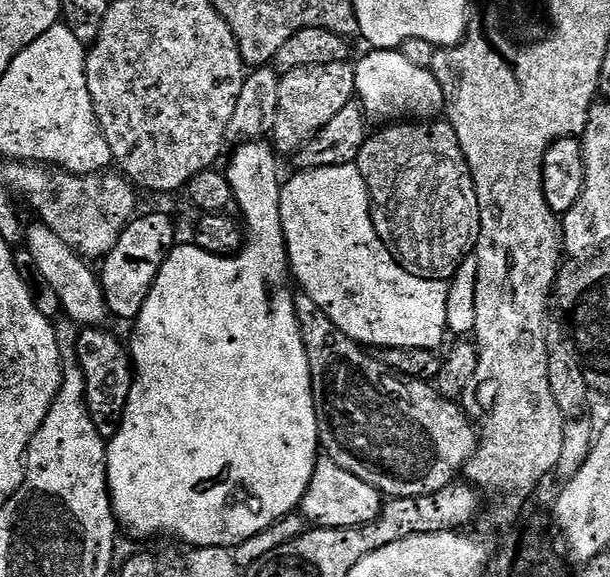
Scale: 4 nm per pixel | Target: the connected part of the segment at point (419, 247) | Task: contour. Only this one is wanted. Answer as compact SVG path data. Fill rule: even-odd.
M399 121L384 126L376 135L375 132L368 134L357 166L371 198L371 220L379 240L412 272L429 279L450 281L458 267L473 255L481 229L477 189L450 123Z

